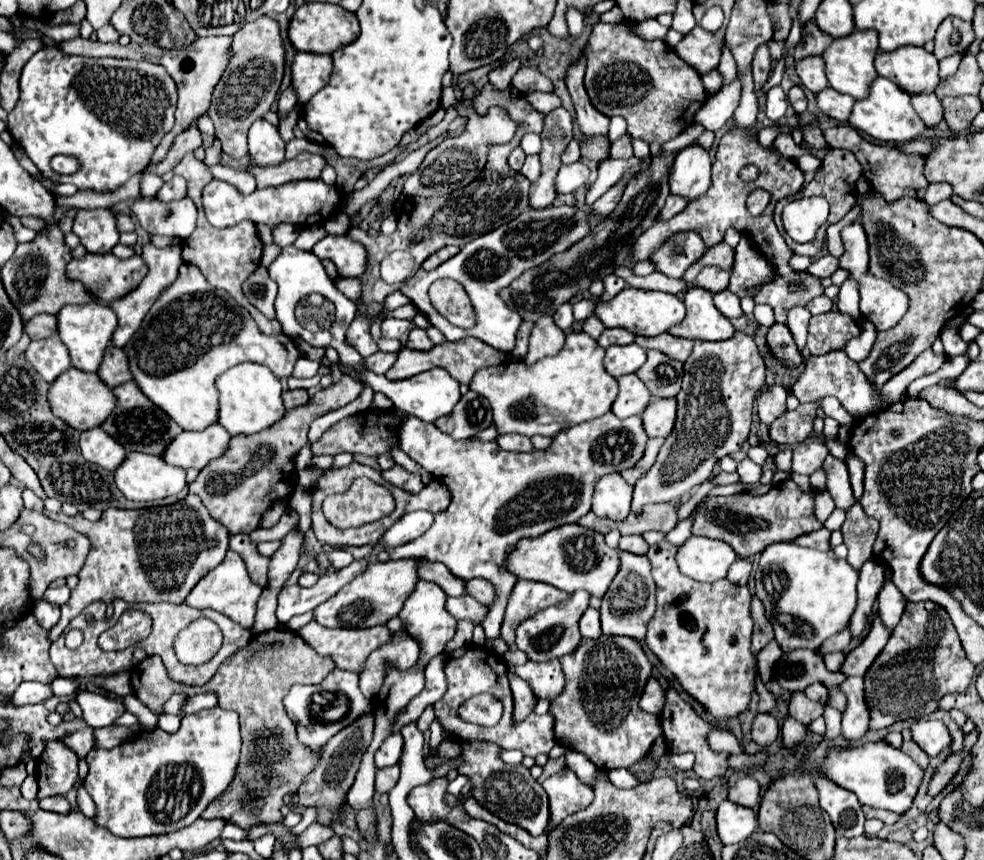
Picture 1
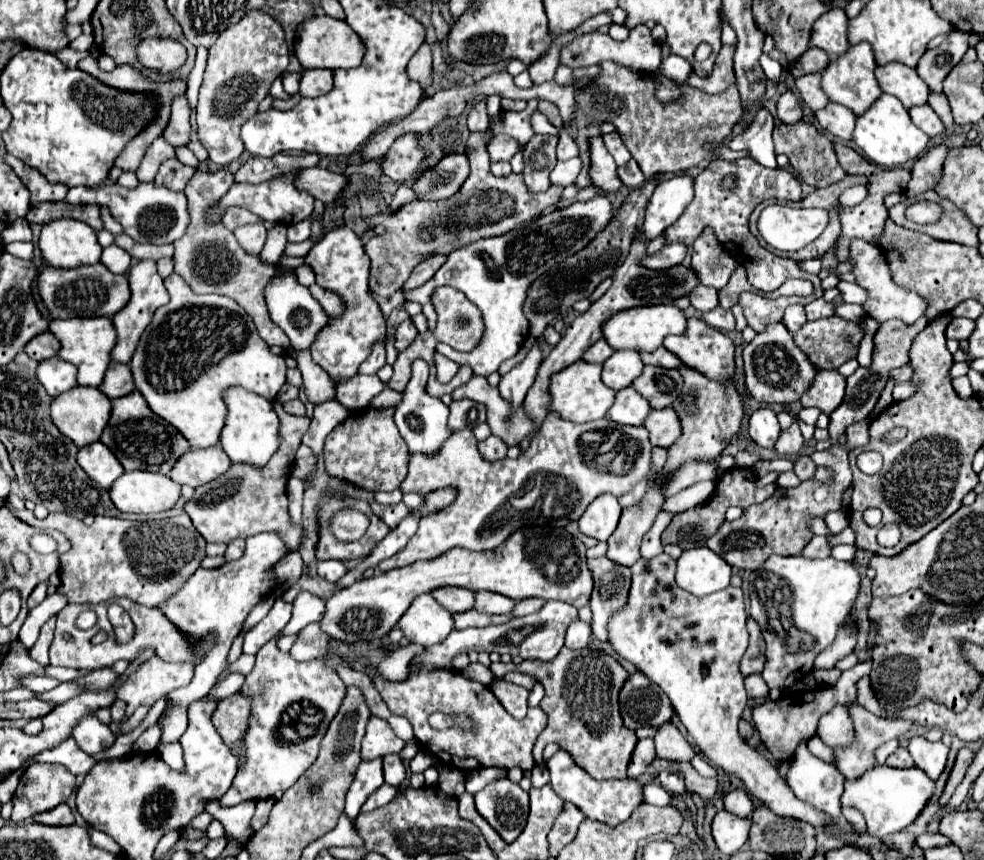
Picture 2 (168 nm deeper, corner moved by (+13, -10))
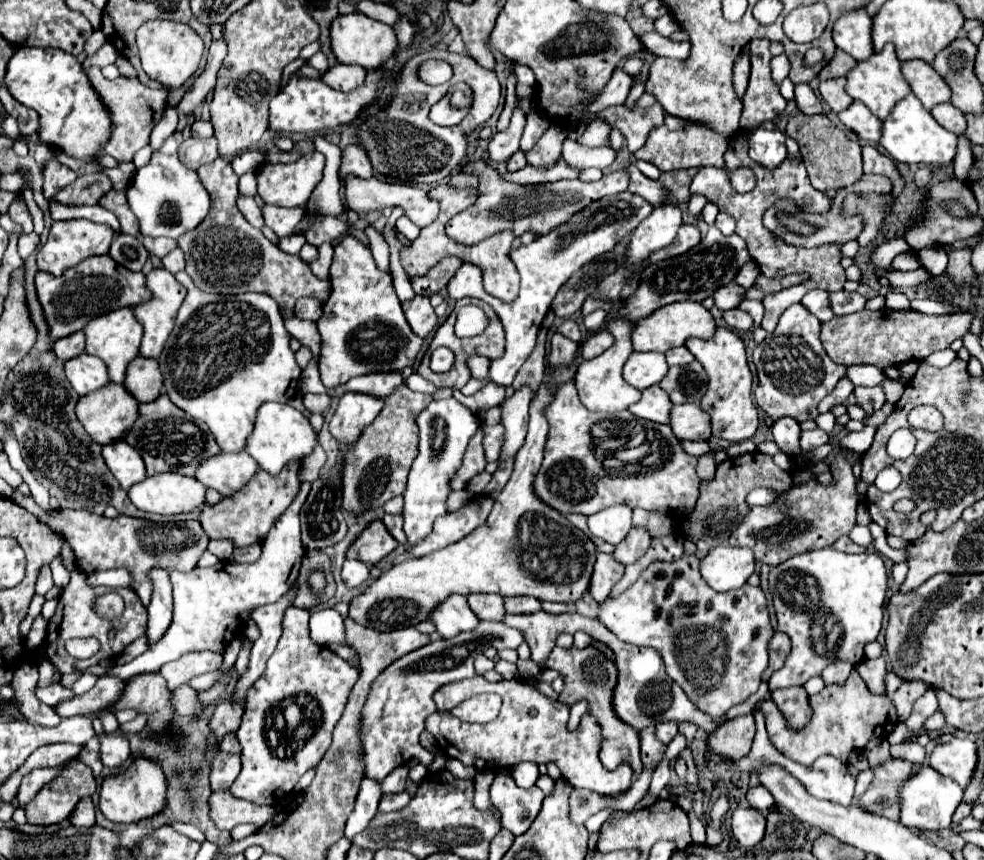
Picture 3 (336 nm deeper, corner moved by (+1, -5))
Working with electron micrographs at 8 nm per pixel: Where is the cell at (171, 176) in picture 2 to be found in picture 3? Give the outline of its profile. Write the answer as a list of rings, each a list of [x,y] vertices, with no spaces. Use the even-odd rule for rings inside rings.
[[[192,137],[180,145],[180,161],[190,169],[198,169],[208,161],[214,161],[216,157],[218,157],[218,145],[214,137],[208,139]]]

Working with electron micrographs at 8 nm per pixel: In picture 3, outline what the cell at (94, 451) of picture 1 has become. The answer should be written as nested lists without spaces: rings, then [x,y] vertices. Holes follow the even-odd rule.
[[[124,439],[104,445],[102,455],[104,455],[108,469],[126,491],[138,481],[146,479],[146,467],[144,467],[140,453],[134,447],[130,447]]]

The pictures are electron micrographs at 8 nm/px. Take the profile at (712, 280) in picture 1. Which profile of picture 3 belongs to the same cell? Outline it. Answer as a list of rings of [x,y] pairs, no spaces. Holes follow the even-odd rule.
[[[728,283],[714,293],[714,301],[720,311],[728,311],[728,309],[738,307],[740,301],[744,299],[744,295],[746,295],[744,287],[738,287],[736,283]]]

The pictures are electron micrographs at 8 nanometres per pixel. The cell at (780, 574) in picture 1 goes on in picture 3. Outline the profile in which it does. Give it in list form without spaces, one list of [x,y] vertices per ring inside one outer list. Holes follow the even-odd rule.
[[[832,547],[820,551],[808,551],[790,557],[778,567],[772,567],[768,581],[770,581],[772,603],[778,617],[778,631],[786,633],[792,641],[792,653],[786,659],[786,665],[768,679],[770,691],[792,685],[804,685],[810,677],[820,675],[830,661],[850,661],[852,665],[858,665],[864,659],[864,645],[876,641],[882,629],[886,589],[888,589],[888,571],[882,555],[878,553],[848,555]]]

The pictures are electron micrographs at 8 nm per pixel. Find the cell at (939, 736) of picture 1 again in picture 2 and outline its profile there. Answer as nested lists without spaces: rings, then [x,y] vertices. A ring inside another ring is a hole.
[[[926,736],[910,738],[908,752],[912,754],[916,766],[922,768],[932,780],[936,780],[946,766],[948,746],[944,746],[942,742],[928,742]]]

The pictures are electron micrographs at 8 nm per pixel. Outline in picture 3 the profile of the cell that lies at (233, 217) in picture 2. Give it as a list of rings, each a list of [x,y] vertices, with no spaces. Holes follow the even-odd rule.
[[[248,171],[240,177],[240,191],[246,195],[256,195],[256,173]]]

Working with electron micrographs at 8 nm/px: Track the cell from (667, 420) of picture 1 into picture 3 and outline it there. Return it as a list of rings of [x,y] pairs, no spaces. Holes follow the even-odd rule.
[[[694,403],[674,405],[670,425],[674,435],[682,441],[708,441],[712,437],[710,415]]]

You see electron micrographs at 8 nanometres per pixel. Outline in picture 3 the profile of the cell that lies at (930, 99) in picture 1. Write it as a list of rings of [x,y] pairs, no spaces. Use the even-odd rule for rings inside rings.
[[[940,103],[940,105],[936,105],[930,113],[932,113],[932,117],[934,117],[944,129],[954,131],[956,135],[964,133],[964,129],[966,129],[966,117],[964,117],[964,113],[962,113],[958,107],[954,107],[952,103]]]

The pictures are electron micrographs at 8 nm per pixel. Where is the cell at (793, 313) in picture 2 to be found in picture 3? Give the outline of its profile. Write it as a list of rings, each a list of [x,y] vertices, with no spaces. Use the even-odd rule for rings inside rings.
[[[812,289],[810,293],[804,295],[802,303],[810,309],[810,313],[814,313],[822,323],[824,321],[830,321],[834,317],[832,309],[830,309],[830,301],[828,301],[828,291],[822,291],[822,289]]]

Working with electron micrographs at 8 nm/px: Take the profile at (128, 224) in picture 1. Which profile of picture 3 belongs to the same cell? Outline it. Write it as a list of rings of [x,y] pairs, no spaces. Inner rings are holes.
[[[92,173],[92,175],[76,177],[76,181],[64,187],[54,199],[66,205],[94,205],[110,189],[112,189],[112,181],[108,175]]]

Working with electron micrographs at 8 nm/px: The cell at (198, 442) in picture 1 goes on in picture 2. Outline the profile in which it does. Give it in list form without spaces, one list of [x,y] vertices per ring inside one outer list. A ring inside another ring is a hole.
[[[210,446],[206,450],[190,448],[174,464],[174,470],[170,470],[170,478],[178,484],[198,488],[224,474],[230,468],[230,464],[232,464],[230,458],[220,446]]]

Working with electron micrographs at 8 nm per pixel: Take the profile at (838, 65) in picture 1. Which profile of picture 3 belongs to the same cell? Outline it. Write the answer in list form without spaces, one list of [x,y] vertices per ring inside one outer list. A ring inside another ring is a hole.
[[[886,45],[882,53],[874,53],[870,59],[866,61],[860,61],[848,75],[848,85],[846,85],[846,91],[852,99],[856,101],[862,101],[876,117],[880,117],[882,121],[890,115],[890,111],[894,109],[894,105],[912,93],[908,81],[904,79],[902,71],[900,71],[900,59],[896,57],[896,51],[894,51],[894,45]]]

